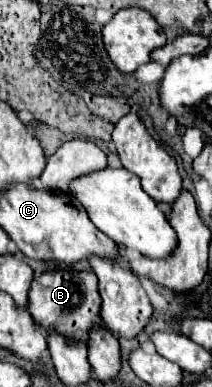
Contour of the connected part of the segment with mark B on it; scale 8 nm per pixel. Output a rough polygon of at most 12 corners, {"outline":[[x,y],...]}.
{"outline":[[49,270],[29,288],[45,330],[87,342],[101,322],[97,278]]}

